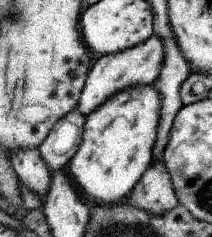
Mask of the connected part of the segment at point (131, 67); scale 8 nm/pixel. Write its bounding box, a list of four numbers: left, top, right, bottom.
[79,33,164,117]

